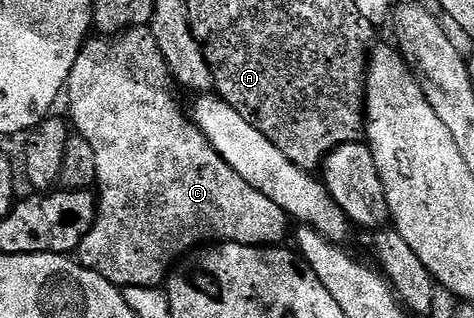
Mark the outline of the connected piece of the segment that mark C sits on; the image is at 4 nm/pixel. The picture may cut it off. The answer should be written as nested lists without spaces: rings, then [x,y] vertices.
[[[146,26],[132,27],[116,36],[113,41],[107,37],[88,38],[82,49],[77,53],[77,61],[73,61],[73,69],[67,78],[65,88],[65,103],[71,110],[69,123],[72,128],[89,145],[93,145],[93,153],[97,157],[97,210],[95,212],[95,224],[93,229],[81,241],[77,252],[78,262],[84,267],[98,273],[101,277],[114,283],[116,287],[159,287],[166,280],[169,272],[176,266],[177,261],[182,260],[192,249],[200,245],[215,245],[220,243],[240,243],[250,247],[274,247],[284,242],[283,238],[287,235],[287,223],[289,216],[282,211],[265,193],[257,193],[249,181],[237,177],[237,173],[224,159],[219,156],[209,145],[209,141],[200,133],[194,122],[179,108],[179,103],[175,100],[175,95],[171,92],[173,80],[171,71],[167,67],[165,57],[161,57],[161,49],[157,49],[157,41],[149,33]]]

